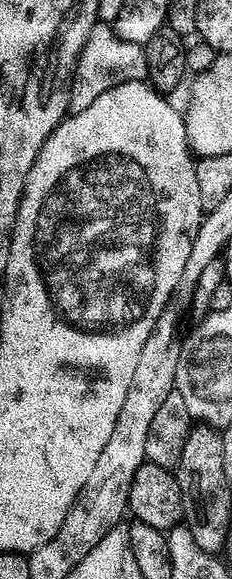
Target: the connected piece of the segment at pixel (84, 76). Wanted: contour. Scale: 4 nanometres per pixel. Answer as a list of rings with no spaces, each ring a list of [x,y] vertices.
[[[99,22],[88,34],[86,45],[78,55],[78,65],[74,68],[74,82],[70,85],[70,107],[74,110],[88,110],[100,94],[121,84],[145,81],[146,49],[141,44],[124,42],[109,23]]]

